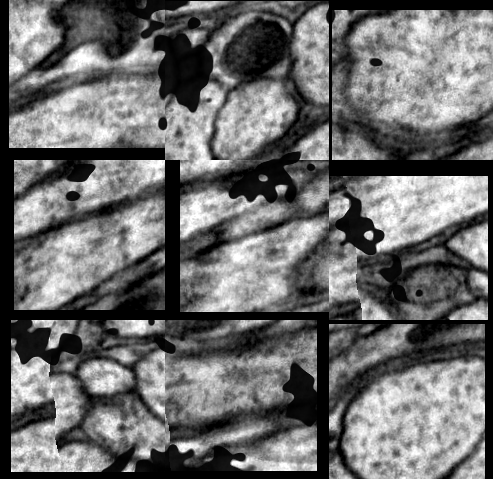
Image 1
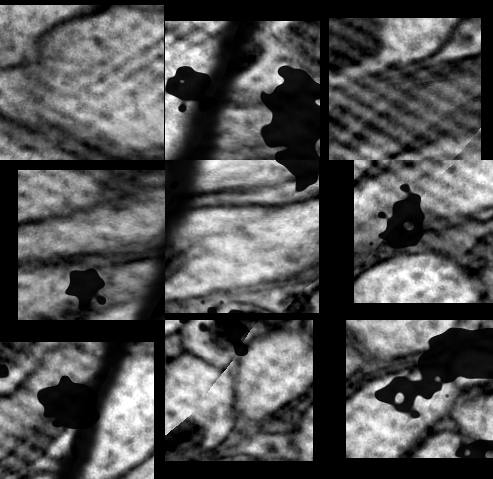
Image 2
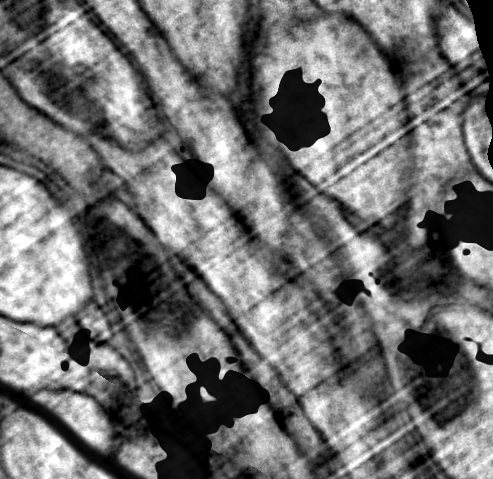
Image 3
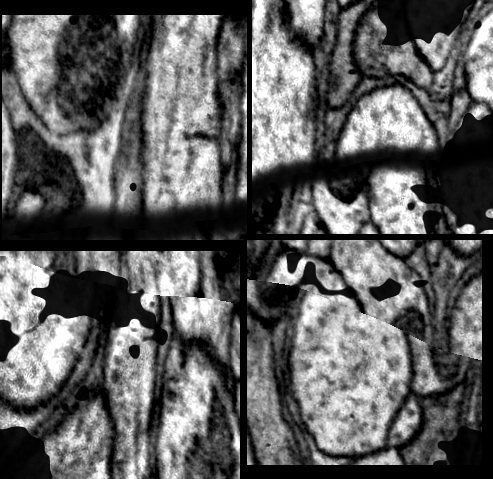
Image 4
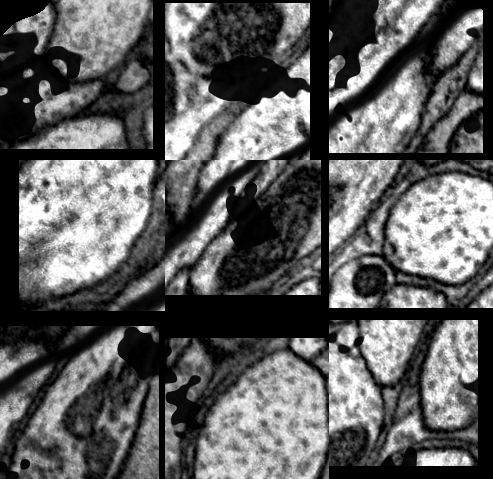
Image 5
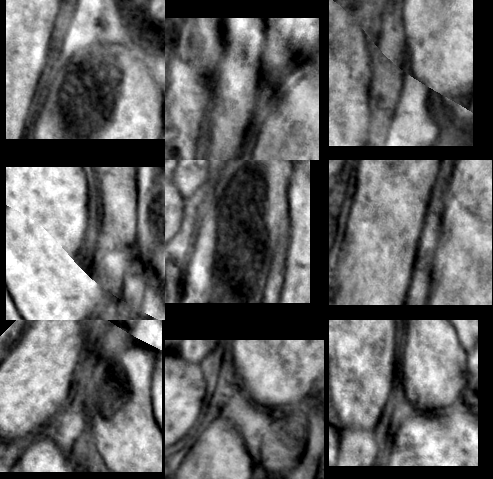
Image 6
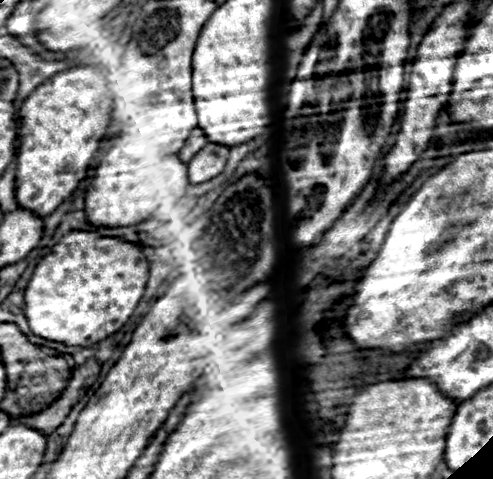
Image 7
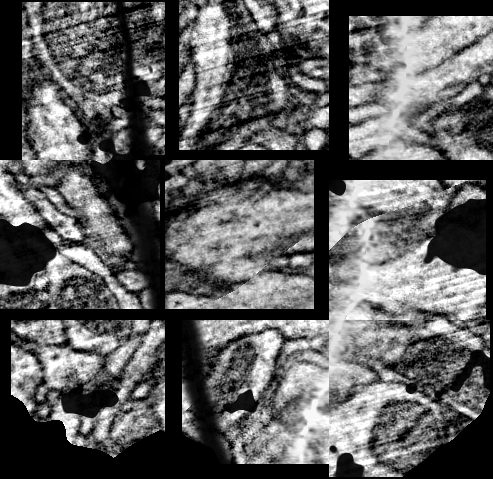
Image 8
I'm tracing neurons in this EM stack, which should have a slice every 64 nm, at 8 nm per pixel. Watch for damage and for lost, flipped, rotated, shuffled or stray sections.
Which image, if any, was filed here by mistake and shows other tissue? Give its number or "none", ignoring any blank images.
8

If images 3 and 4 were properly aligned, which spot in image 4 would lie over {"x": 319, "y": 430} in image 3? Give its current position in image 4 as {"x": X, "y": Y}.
{"x": 214, "y": 97}

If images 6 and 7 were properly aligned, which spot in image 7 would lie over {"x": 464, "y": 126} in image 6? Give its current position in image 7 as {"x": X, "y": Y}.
{"x": 354, "y": 362}

